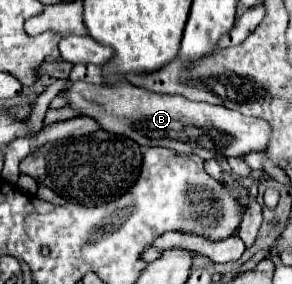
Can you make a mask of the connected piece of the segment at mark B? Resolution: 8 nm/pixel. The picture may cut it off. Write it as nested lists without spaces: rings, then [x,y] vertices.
[[[71,82],[59,96],[67,98],[69,108],[77,110],[81,116],[93,118],[99,128],[109,134],[127,136],[139,146],[165,146],[181,154],[197,154],[203,160],[263,152],[271,140],[271,126],[261,118],[245,116],[225,106],[191,102],[185,96],[157,94],[129,82],[121,82],[121,86]]]

